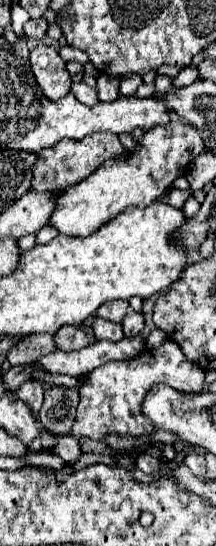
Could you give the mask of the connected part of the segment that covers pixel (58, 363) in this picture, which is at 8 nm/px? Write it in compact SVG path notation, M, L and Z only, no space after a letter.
M143 336L123 338L119 342L99 340L91 346L83 348L83 350L75 350L75 352L55 350L55 352L39 358L37 364L49 374L67 374L67 376L79 378L107 362L135 358L143 350L143 344L145 344Z

